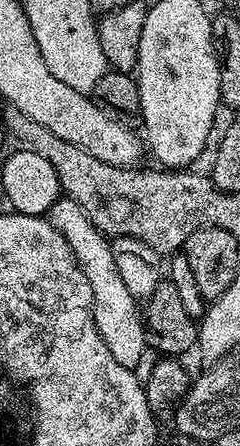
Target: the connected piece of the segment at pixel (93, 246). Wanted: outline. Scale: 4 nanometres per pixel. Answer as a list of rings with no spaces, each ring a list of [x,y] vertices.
[[[61,196],[54,207],[46,214],[52,226],[66,239],[72,248],[76,261],[86,275],[86,283],[90,283],[92,292],[92,314],[98,327],[98,335],[102,335],[102,343],[110,347],[110,355],[122,363],[122,367],[135,370],[144,350],[149,348],[150,341],[146,336],[146,321],[138,310],[138,302],[126,291],[126,283],[122,283],[122,275],[118,275],[118,263],[114,263],[114,251],[109,238],[90,223],[90,219],[69,197]]]

